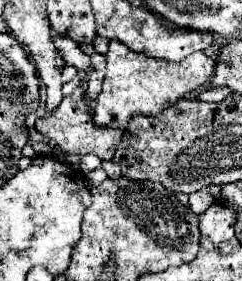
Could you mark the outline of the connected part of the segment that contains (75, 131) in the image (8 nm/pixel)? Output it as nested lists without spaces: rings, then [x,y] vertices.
[[[79,86],[76,91],[70,95],[70,97],[64,97],[62,103],[58,105],[58,111],[54,111],[54,115],[46,117],[46,119],[38,119],[36,121],[36,129],[56,141],[56,145],[70,153],[70,155],[78,155],[78,157],[84,157],[88,153],[100,157],[102,161],[112,161],[114,157],[114,151],[116,147],[120,145],[120,139],[122,139],[122,131],[120,129],[100,129],[94,125],[92,121],[92,113],[90,113],[90,105],[86,101],[86,89],[84,86]]]

